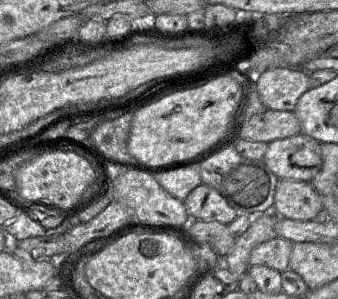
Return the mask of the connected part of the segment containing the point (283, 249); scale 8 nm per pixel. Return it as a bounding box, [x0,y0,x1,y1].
[249,237,293,272]

